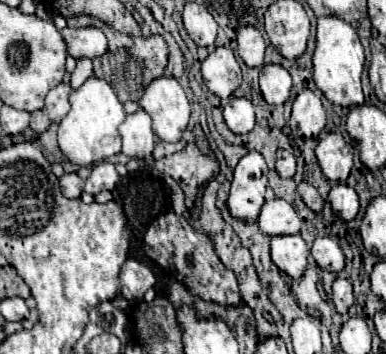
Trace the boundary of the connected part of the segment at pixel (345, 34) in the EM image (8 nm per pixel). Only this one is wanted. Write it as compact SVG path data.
M336 16L318 18L318 32L316 32L316 50L312 58L312 78L316 86L322 90L322 94L338 106L362 106L364 94L360 76L364 70L364 48L360 44L360 38L356 30Z

